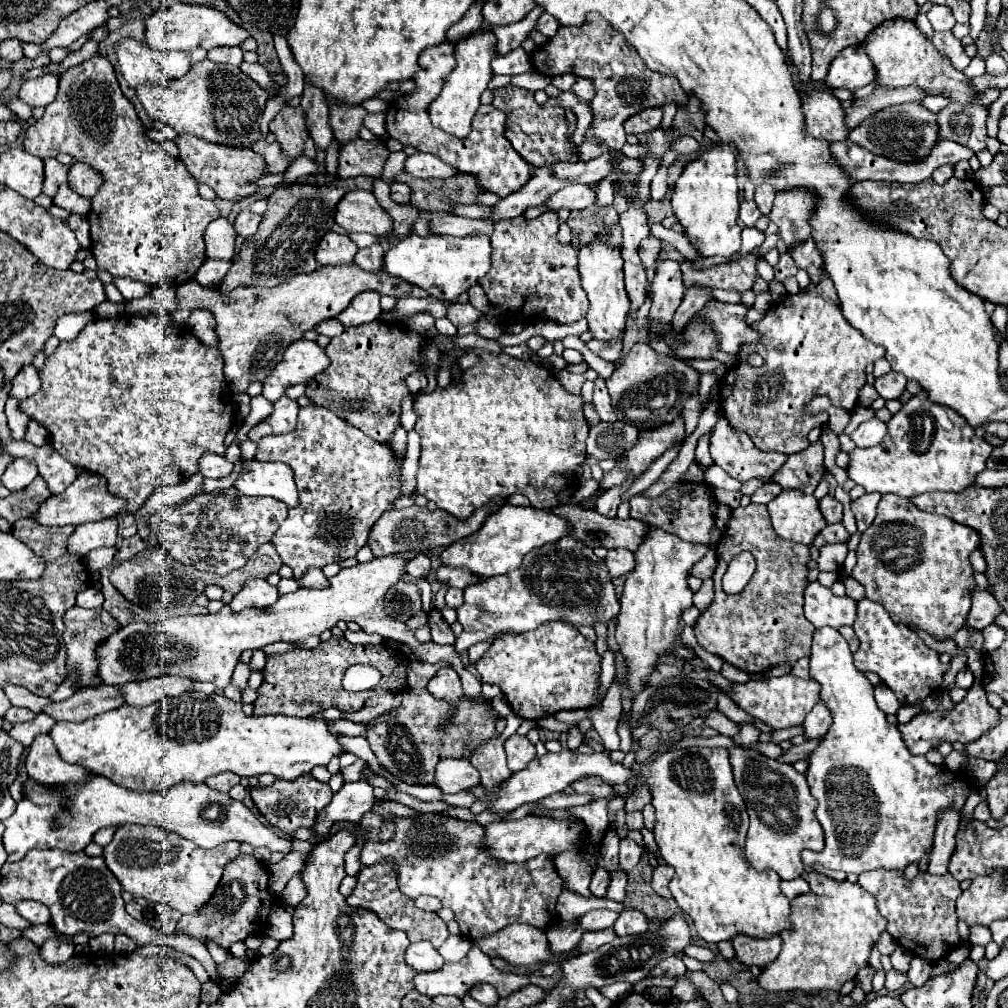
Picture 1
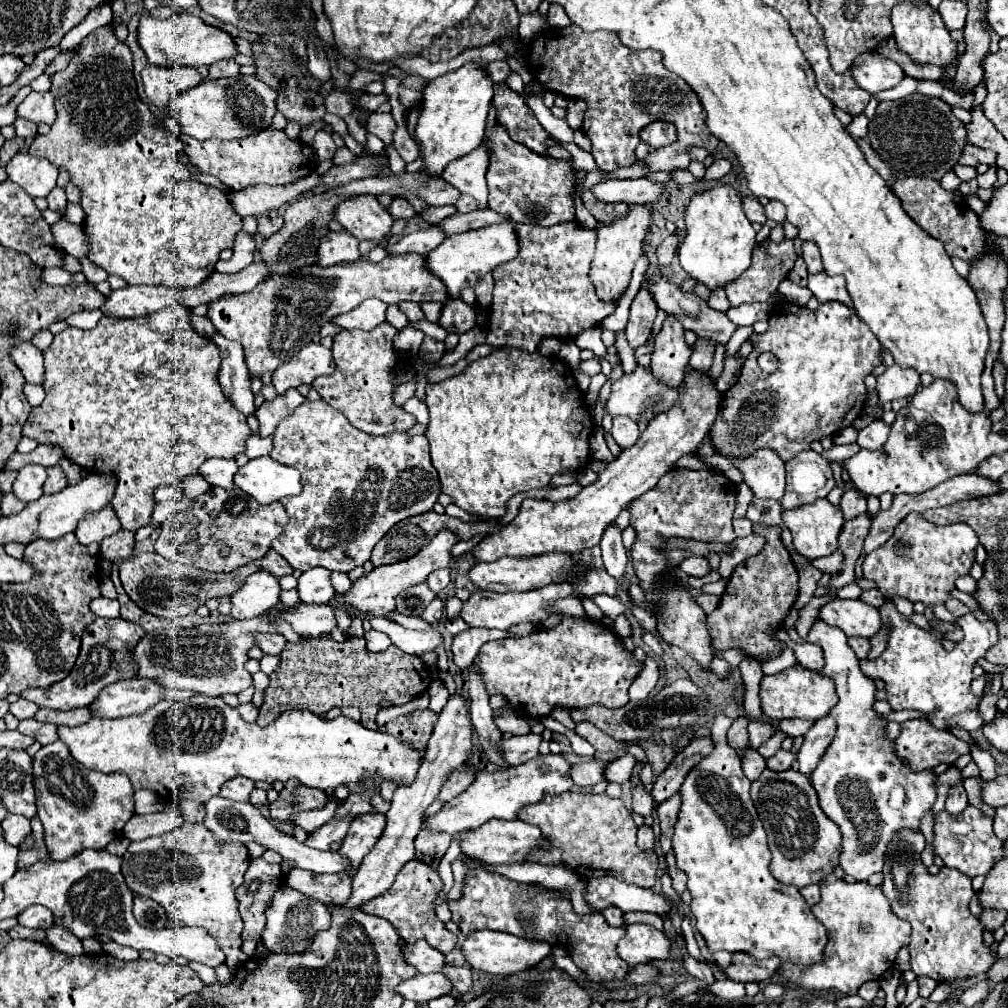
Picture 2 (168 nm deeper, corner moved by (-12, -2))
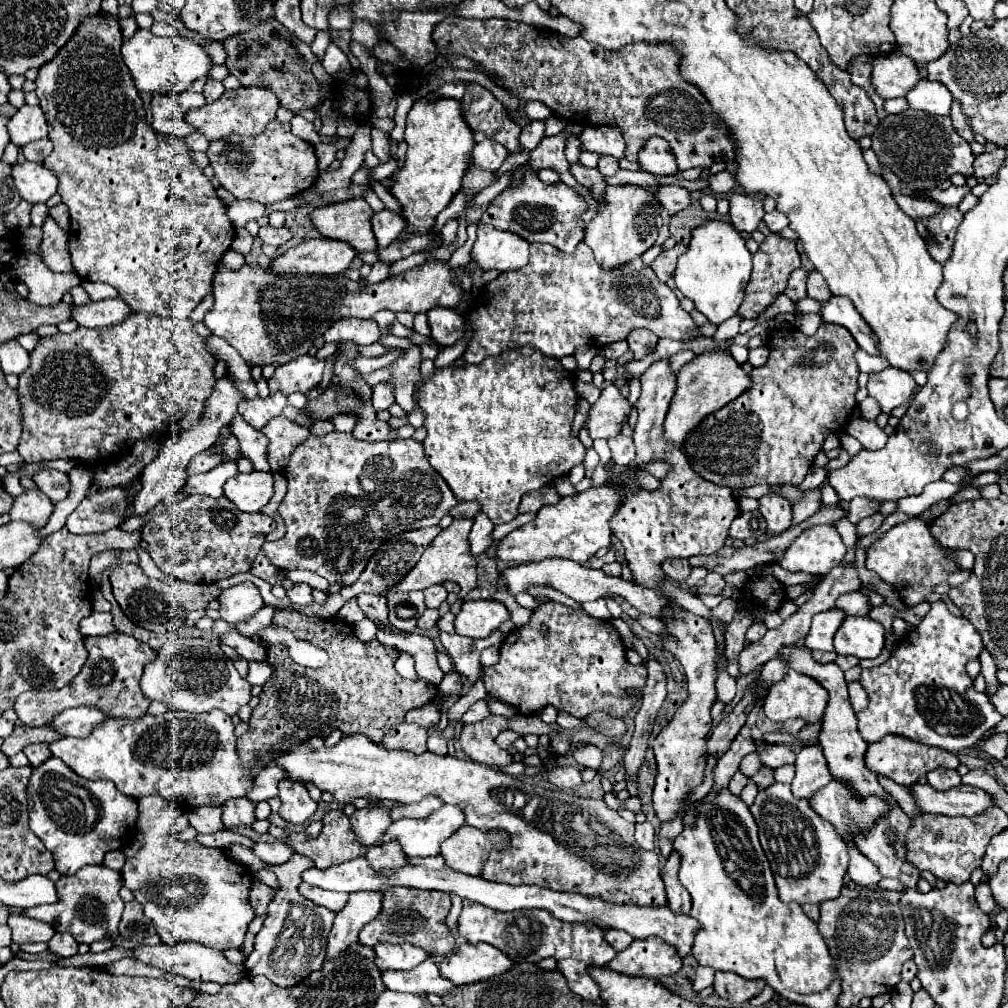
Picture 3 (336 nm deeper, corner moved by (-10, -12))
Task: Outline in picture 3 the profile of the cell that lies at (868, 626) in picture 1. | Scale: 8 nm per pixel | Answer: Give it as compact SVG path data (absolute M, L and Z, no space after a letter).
M943 601L933 603L927 617L907 635L905 645L899 645L891 653L891 659L887 659L879 667L863 669L859 683L869 693L869 707L865 711L857 713L861 737L867 743L875 743L885 735L897 733L897 735L909 737L913 741L935 745L935 747L941 747L941 749L947 749L953 753L973 747L987 729L997 725L997 723L993 723L997 709L991 705L989 697L987 697L987 703L965 703L965 693L973 687L973 681L969 679L965 665L971 659L979 659L983 649L985 647L983 647L981 635L965 617L951 615Z

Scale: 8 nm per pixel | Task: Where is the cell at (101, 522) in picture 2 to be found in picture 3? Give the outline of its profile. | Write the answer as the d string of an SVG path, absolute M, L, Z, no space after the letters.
M125 487L93 491L67 517L65 527L75 535L105 533L123 523L125 507L127 507Z

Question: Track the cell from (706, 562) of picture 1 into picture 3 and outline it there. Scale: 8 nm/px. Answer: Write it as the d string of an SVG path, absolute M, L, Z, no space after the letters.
M667 559L665 561L665 565L663 565L663 571L667 573L667 577L669 579L673 579L673 581L677 581L677 583L685 583L687 581L687 577L689 577L689 573L691 573L691 565L689 565L689 561L687 559Z

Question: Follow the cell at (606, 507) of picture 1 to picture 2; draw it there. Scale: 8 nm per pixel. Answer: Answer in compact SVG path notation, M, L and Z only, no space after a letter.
M611 525L601 539L601 551L603 551L603 565L607 569L607 573L615 579L621 579L625 575L625 567L627 567L627 551L621 543L621 531Z

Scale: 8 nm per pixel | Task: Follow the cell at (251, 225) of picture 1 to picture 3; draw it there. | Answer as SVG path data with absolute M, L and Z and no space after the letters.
M265 225L265 227L261 227L259 237L261 237L261 241L267 243L267 245L281 247L281 245L285 245L285 243L291 239L291 233L289 233L285 227L281 227L281 229L273 229L271 225Z

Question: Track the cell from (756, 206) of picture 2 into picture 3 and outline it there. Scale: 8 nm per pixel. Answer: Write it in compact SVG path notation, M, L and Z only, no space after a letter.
M735 193L729 197L729 217L737 231L753 233L763 221L763 201L757 197L747 197Z

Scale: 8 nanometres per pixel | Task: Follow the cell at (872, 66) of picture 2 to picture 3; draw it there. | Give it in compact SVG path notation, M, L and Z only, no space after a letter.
M897 51L881 55L873 61L871 83L881 99L903 97L917 81L919 73L915 63Z

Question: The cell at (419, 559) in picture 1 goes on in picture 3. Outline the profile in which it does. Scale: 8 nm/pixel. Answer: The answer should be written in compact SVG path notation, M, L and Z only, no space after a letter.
M431 585L429 589L425 589L425 605L429 609L439 609L445 599L447 599L447 589L443 585Z

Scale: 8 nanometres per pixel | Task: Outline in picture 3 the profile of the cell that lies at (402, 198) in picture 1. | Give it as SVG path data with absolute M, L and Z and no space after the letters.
M389 209L375 213L371 223L373 223L373 233L377 237L379 247L389 247L399 237L399 233L405 229L405 219Z

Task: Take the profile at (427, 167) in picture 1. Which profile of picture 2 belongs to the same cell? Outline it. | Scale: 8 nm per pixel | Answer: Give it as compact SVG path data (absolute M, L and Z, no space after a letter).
M483 143L469 155L449 163L441 177L461 193L467 193L473 199L477 199L479 209L485 209L487 207L487 183L485 183L487 167L489 167L489 147Z

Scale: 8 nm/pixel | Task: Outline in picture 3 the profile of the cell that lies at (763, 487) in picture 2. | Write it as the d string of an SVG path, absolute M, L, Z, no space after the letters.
M777 493L759 499L759 511L767 519L767 531L773 535L783 533L791 525L791 503Z

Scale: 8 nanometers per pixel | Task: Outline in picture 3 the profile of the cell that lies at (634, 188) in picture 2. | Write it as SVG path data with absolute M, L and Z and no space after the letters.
M677 185L657 187L651 193L661 203L661 207L667 209L669 213L677 213L677 211L685 209L691 203L691 193L687 189L683 189L683 187L677 187Z

